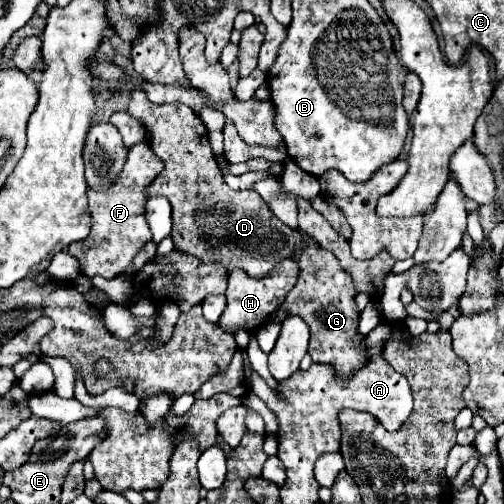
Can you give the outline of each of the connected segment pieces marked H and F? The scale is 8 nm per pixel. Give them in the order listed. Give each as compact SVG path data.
M287 258L285 262L277 264L271 272L273 274L269 274L265 278L251 278L241 268L235 268L235 270L229 272L229 286L227 286L227 292L225 292L227 308L225 308L225 312L221 314L221 320L219 320L219 326L225 332L235 332L235 330L255 332L265 322L269 322L269 316L281 306L281 302L285 300L285 294L289 294L289 290L295 286L299 266L297 266L295 260Z
M139 142L129 148L127 162L113 188L109 188L107 192L89 190L91 232L85 240L75 242L67 248L79 260L81 272L85 276L121 276L131 266L133 258L141 252L141 248L151 240L151 230L145 220L147 198L143 194L143 186L147 186L161 170L163 162L151 152L147 142Z

